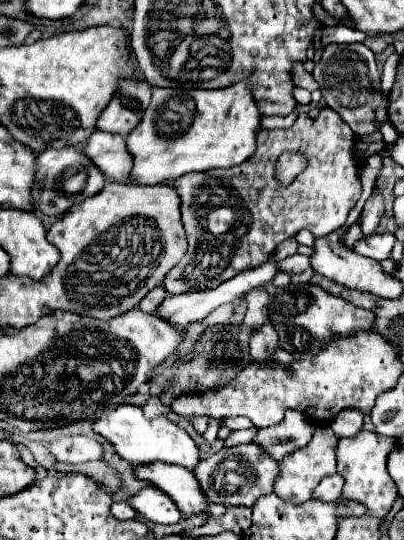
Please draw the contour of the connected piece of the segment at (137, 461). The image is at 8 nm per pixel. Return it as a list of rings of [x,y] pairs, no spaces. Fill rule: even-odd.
[[[122,404],[116,410],[100,416],[98,420],[94,420],[94,430],[106,436],[116,446],[116,452],[132,466],[164,462],[178,464],[194,472],[200,462],[200,448],[184,428],[170,422],[168,418],[146,418],[142,408],[136,404]]]

